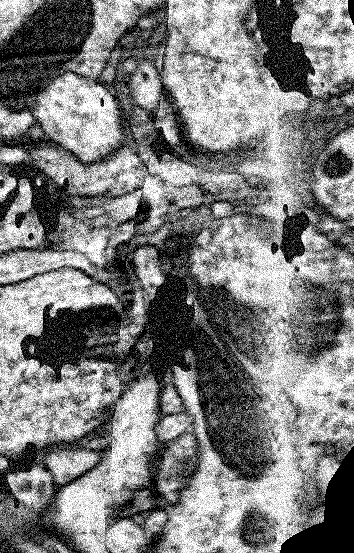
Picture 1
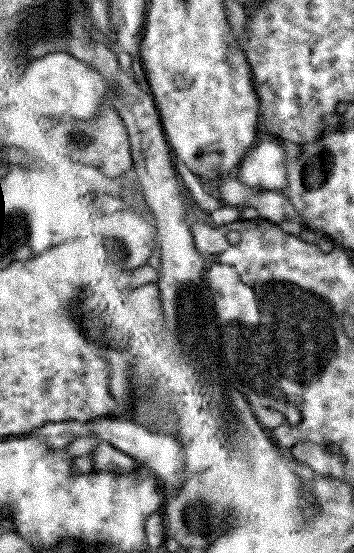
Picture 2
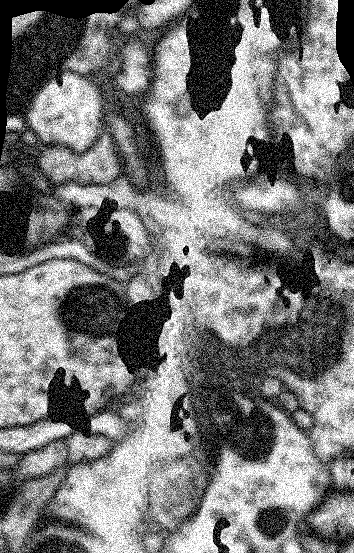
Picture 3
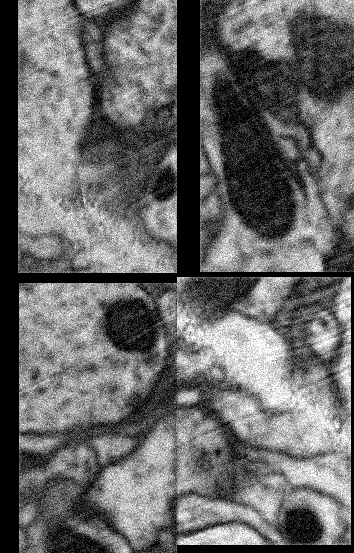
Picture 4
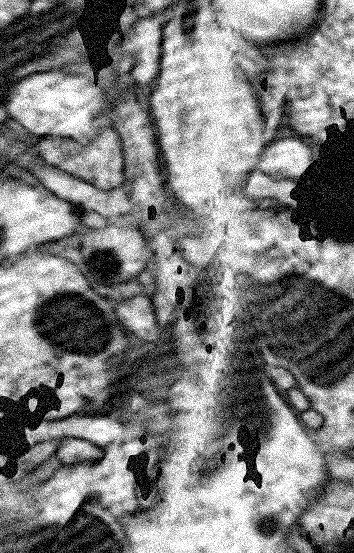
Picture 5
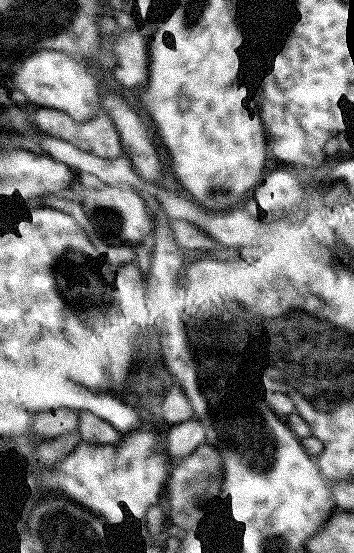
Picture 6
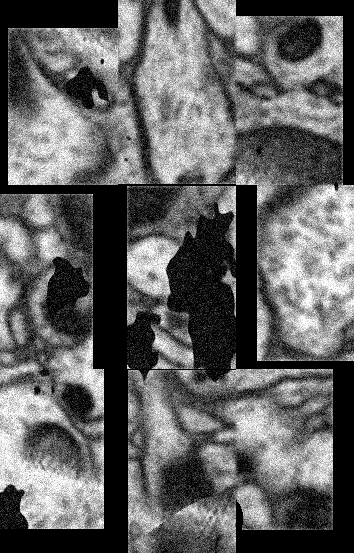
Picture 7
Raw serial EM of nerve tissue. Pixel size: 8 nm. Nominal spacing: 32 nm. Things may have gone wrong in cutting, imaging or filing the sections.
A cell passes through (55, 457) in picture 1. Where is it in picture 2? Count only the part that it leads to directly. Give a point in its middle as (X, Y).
(107, 459)

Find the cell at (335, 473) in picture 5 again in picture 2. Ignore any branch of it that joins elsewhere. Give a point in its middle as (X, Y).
(322, 463)

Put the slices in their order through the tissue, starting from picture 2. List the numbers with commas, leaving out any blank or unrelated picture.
2, 7, 5, 6, 3, 4, 1

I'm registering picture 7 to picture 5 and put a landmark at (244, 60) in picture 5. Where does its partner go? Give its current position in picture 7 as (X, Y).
(219, 65)

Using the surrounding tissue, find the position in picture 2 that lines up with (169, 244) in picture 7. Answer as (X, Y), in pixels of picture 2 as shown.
(75, 63)

